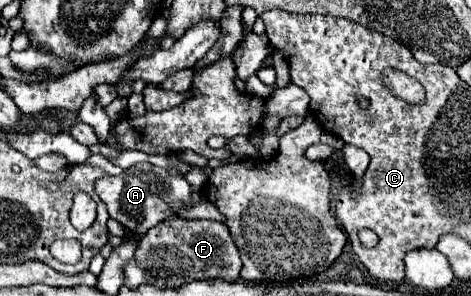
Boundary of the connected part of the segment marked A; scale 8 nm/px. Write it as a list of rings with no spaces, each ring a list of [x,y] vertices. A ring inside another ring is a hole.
[[[135,164],[121,176],[103,176],[95,180],[95,192],[107,204],[111,218],[121,222],[129,232],[145,234],[159,220],[173,218],[181,202],[189,202],[191,186],[183,176],[171,176],[165,168]]]

